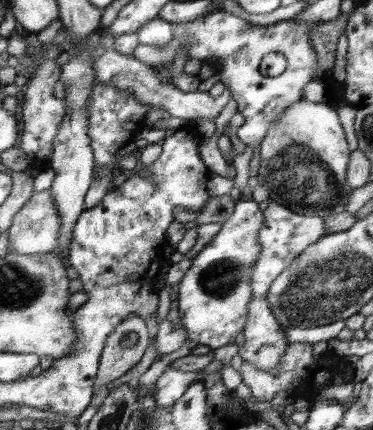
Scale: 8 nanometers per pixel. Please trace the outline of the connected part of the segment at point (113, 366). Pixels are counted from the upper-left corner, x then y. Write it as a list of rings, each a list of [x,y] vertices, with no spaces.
[[[128,316],[107,336],[99,358],[96,386],[108,385],[140,362],[150,340],[145,323],[138,316]]]

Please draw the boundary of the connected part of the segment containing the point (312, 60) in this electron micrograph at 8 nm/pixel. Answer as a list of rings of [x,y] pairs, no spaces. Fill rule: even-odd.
[[[214,11],[198,17],[192,22],[174,25],[173,38],[169,45],[154,47],[140,45],[133,56],[148,66],[157,66],[171,60],[186,45],[189,58],[201,60],[203,64],[213,62],[220,72],[220,82],[238,104],[238,111],[244,115],[244,124],[236,129],[236,136],[245,145],[253,148],[250,160],[250,176],[257,177],[261,167],[259,148],[265,136],[269,134],[273,122],[289,106],[303,100],[304,88],[316,81],[319,58],[310,40],[311,28],[316,21],[295,21],[293,19],[278,21],[272,25],[252,24],[226,11]],[[270,52],[282,52],[287,60],[284,72],[277,77],[261,74],[259,64]]]

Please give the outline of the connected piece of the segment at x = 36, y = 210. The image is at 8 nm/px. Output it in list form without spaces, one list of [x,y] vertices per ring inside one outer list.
[[[51,190],[35,192],[16,213],[7,231],[12,252],[16,254],[49,254],[58,245],[61,216]]]

